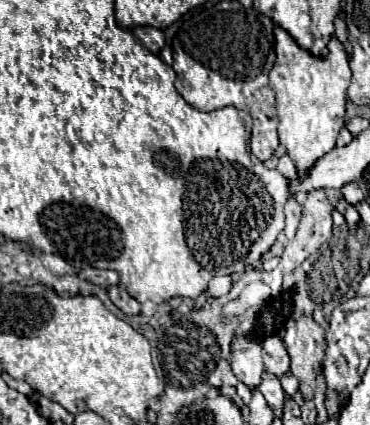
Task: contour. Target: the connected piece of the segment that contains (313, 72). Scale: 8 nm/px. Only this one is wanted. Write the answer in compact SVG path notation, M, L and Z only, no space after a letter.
M275 27L275 51L277 61L269 73L269 85L277 99L279 141L293 159L299 177L305 177L315 161L335 147L337 133L345 125L345 101L351 83L351 69L337 37L329 41L329 57L319 59L305 53L281 27Z

